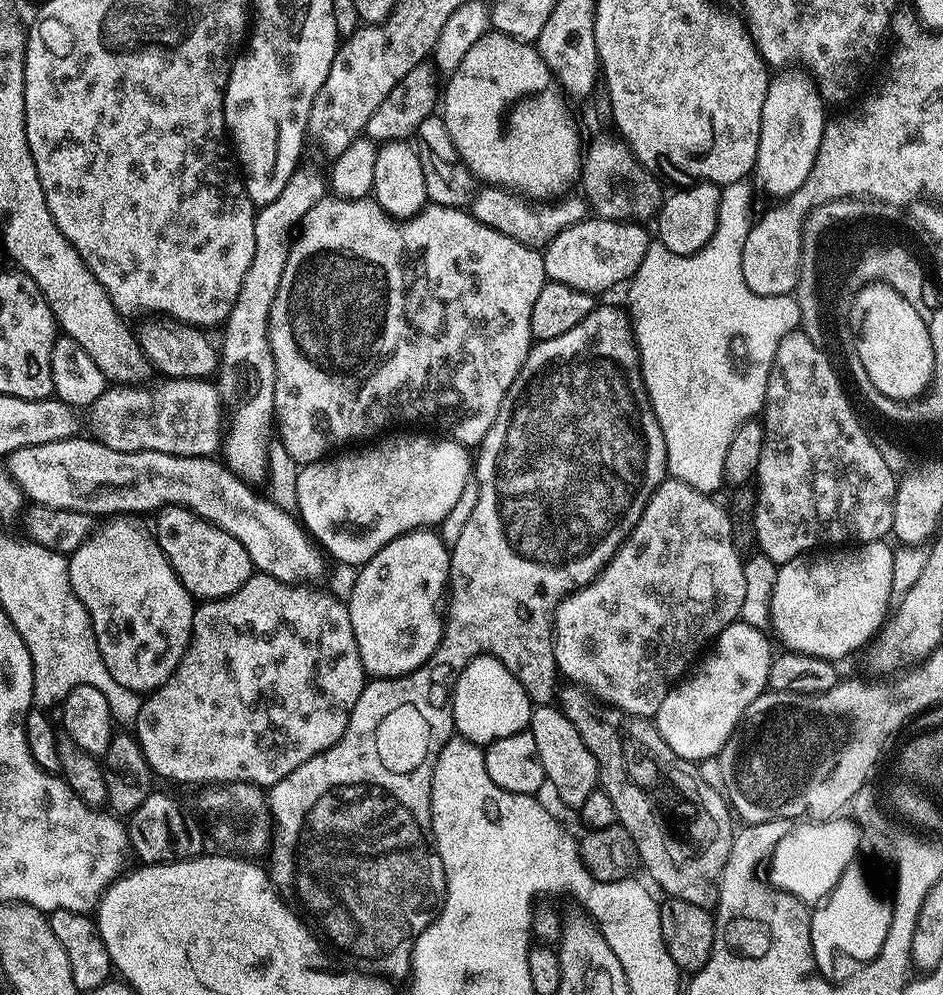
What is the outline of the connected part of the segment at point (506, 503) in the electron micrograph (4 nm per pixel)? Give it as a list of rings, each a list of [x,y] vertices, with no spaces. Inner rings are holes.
[[[597,306],[593,312],[586,314],[586,318],[582,318],[582,322],[578,322],[578,326],[574,326],[574,330],[558,334],[558,338],[535,341],[528,352],[526,362],[522,362],[522,370],[518,370],[510,390],[506,390],[506,398],[502,398],[502,406],[498,410],[498,418],[494,418],[494,426],[490,426],[477,452],[480,453],[477,456],[475,453],[474,456],[474,483],[478,486],[478,506],[474,506],[474,514],[470,514],[466,530],[462,530],[458,542],[450,548],[452,557],[452,566],[448,574],[450,595],[446,600],[446,623],[439,646],[434,650],[432,657],[413,672],[408,672],[404,676],[369,679],[364,685],[360,700],[354,702],[354,710],[348,719],[348,729],[342,734],[342,738],[338,738],[338,742],[334,742],[334,746],[330,746],[322,754],[302,762],[298,770],[290,770],[290,774],[286,774],[282,782],[271,785],[266,792],[268,808],[271,809],[274,819],[274,841],[270,850],[272,885],[281,898],[291,902],[307,917],[313,929],[319,932],[320,928],[319,935],[329,945],[332,943],[338,951],[345,952],[356,963],[353,965],[357,969],[385,978],[409,975],[414,942],[420,936],[420,932],[426,930],[426,926],[430,926],[436,919],[443,905],[444,895],[448,893],[446,870],[442,866],[442,858],[432,838],[432,775],[438,762],[438,754],[442,754],[442,746],[446,746],[446,742],[454,735],[452,690],[456,687],[457,678],[475,656],[485,654],[496,656],[522,684],[533,705],[551,705],[558,696],[558,683],[556,684],[558,669],[552,641],[557,606],[571,592],[577,592],[584,585],[592,583],[601,570],[612,561],[612,555],[620,549],[625,538],[632,533],[634,526],[642,518],[648,500],[656,493],[656,487],[668,476],[666,442],[662,438],[662,426],[658,426],[658,418],[654,414],[640,373],[640,351],[636,348],[636,337],[632,335],[632,321],[627,311],[623,307]],[[363,784],[381,788],[390,799],[396,800],[396,804],[360,805],[360,796],[355,792],[355,788],[360,788]]]

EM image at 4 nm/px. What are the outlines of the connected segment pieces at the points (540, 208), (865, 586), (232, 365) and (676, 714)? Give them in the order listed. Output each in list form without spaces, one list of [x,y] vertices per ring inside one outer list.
[[[484,184],[477,187],[473,194],[470,211],[475,220],[482,222],[482,226],[490,226],[490,230],[498,230],[498,234],[506,234],[506,238],[522,242],[522,246],[543,250],[550,241],[558,238],[558,234],[562,234],[562,230],[585,219],[590,209],[588,201],[580,194],[568,194],[555,202],[529,202],[507,188]]]
[[[871,540],[868,544],[840,546],[835,550],[813,550],[777,567],[776,581],[772,587],[770,628],[780,635],[787,651],[840,662],[843,656],[856,651],[859,653],[871,641],[884,627],[894,600],[890,582],[890,573],[894,571],[893,549],[886,545],[884,540]]]
[[[297,167],[296,172],[286,182],[282,194],[274,198],[274,202],[263,205],[257,211],[254,222],[254,259],[250,261],[250,270],[246,270],[246,278],[242,278],[242,290],[238,290],[238,298],[230,310],[228,319],[222,325],[224,345],[218,348],[218,387],[221,401],[236,400],[232,408],[232,416],[227,417],[226,431],[222,436],[222,460],[228,468],[242,480],[249,482],[263,481],[268,474],[268,442],[274,436],[274,382],[276,367],[270,350],[268,337],[268,319],[270,306],[274,302],[274,294],[278,294],[278,282],[282,282],[282,270],[286,270],[286,258],[292,249],[294,233],[300,223],[320,199],[326,194],[326,180],[310,168]]]
[[[743,622],[726,626],[712,641],[703,659],[662,698],[654,723],[674,754],[693,762],[719,757],[750,702],[768,688],[774,649],[767,635],[765,629]]]

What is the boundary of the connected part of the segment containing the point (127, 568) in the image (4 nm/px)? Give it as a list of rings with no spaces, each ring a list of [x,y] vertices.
[[[117,514],[105,519],[101,523],[104,525],[101,528],[99,525],[82,542],[82,546],[71,553],[68,569],[74,594],[78,594],[82,606],[86,606],[90,614],[106,670],[110,670],[110,674],[114,674],[114,678],[122,686],[147,694],[161,688],[184,657],[192,637],[192,619],[196,608],[194,598],[188,593],[186,586],[182,586],[162,546],[156,541],[155,531],[149,525],[147,528],[140,520],[143,519],[136,514]]]

